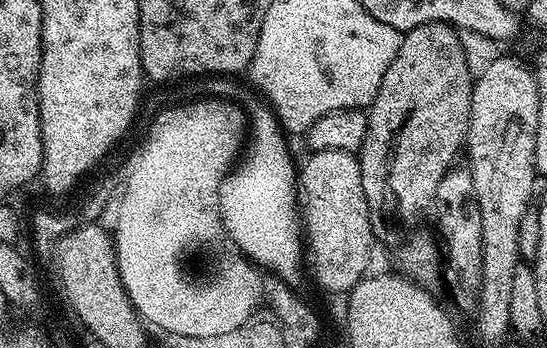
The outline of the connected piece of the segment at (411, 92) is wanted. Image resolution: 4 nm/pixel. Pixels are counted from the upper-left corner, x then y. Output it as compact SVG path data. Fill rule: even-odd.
M429 22L402 33L402 38L397 58L389 62L389 70L385 70L385 78L381 78L377 98L366 109L365 142L357 153L361 166L361 190L365 190L374 235L378 239L380 236L387 244L395 245L400 240L394 228L411 224L426 208L428 211L434 205L441 178L456 167L458 160L455 159L461 156L467 142L473 94L473 71L467 61L467 52L463 49L464 37L450 24Z

